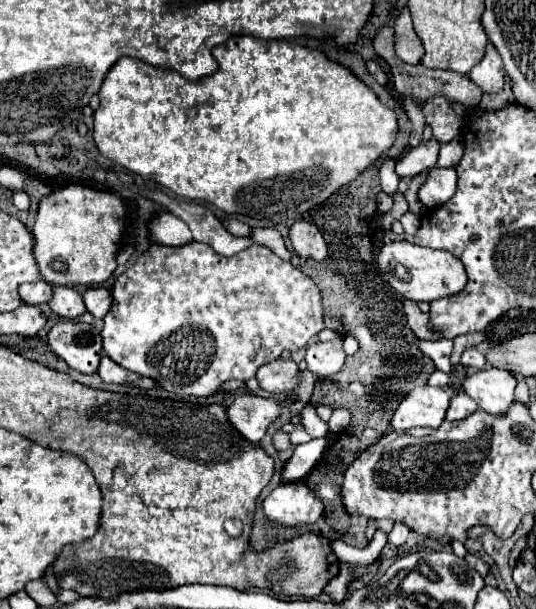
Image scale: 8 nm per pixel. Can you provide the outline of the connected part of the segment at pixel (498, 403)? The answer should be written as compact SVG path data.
M491 368L491 372L481 370L467 376L463 380L463 392L469 394L481 410L489 414L503 414L515 400L515 384L517 380L513 374L509 374L507 370Z

